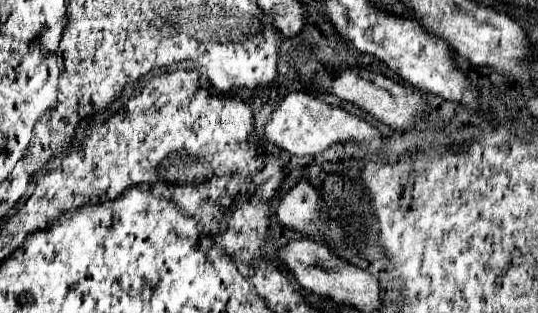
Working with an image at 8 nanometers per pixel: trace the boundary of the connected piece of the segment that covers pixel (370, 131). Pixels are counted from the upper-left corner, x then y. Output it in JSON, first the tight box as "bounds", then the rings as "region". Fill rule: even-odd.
{"bounds":[265,92,381,156],"region":[[[289,92],[279,102],[277,110],[273,110],[269,122],[265,124],[265,138],[289,152],[291,156],[319,156],[329,144],[357,140],[361,146],[369,150],[369,154],[381,152],[381,134],[369,126],[365,120],[345,112],[339,106],[327,104],[325,100],[309,94],[309,92]]]}

